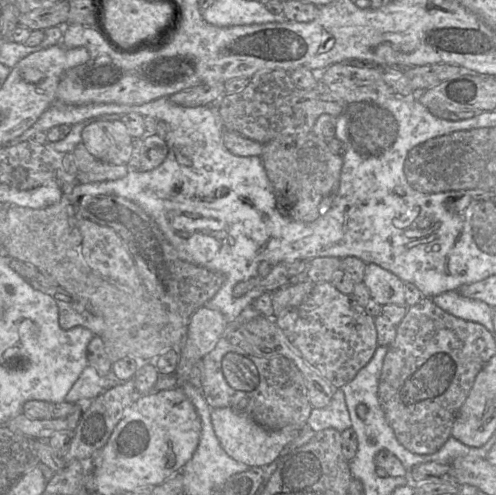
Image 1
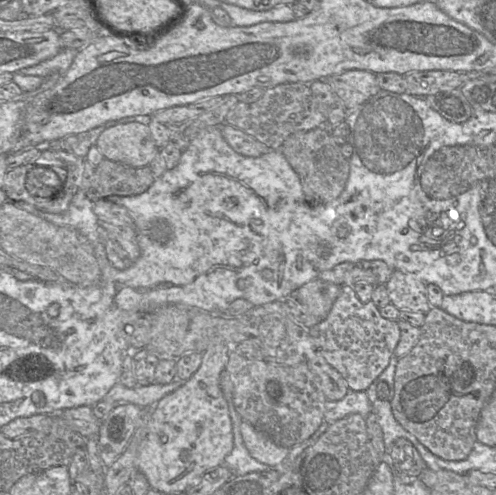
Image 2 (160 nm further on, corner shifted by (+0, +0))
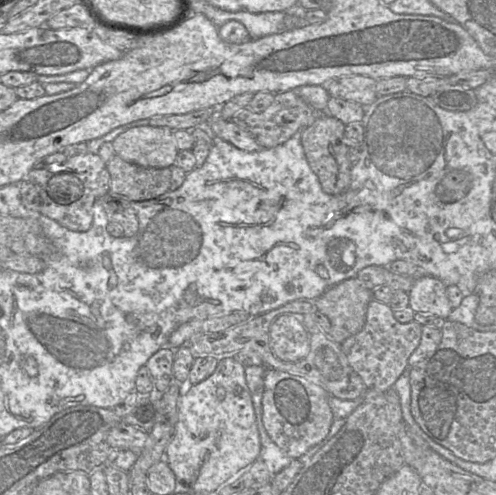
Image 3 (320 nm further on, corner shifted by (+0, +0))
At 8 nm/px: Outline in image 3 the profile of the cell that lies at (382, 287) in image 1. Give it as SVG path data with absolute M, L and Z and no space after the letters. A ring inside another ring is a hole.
M422 274L415 278L409 295L409 307L415 313L433 314L447 319L453 310L446 293L446 284L440 279Z

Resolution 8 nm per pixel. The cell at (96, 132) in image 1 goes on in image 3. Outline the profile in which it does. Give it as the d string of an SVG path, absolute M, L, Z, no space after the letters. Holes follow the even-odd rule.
M151 125L129 128L112 144L117 156L145 168L170 167L179 151L172 129Z

